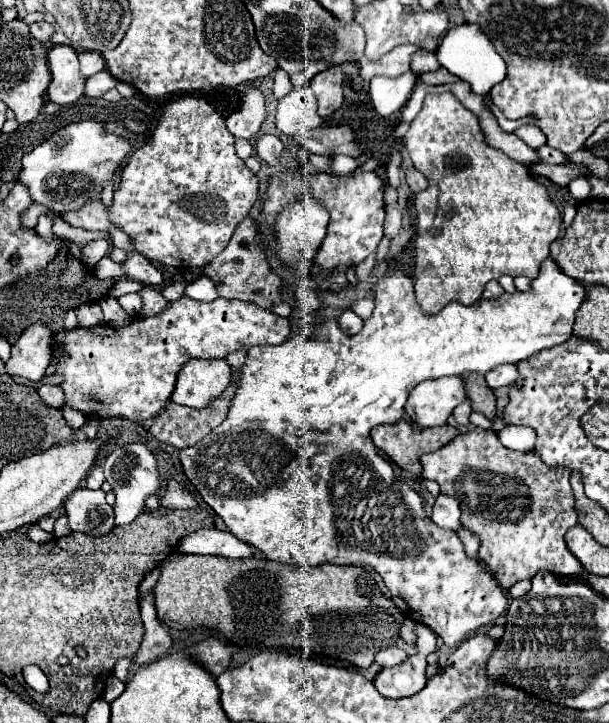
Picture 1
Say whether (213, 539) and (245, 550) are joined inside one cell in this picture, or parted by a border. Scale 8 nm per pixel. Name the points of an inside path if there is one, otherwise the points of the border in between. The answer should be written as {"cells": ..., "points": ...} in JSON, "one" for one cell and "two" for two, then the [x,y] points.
{"cells":"one","points":[[228,540]]}

